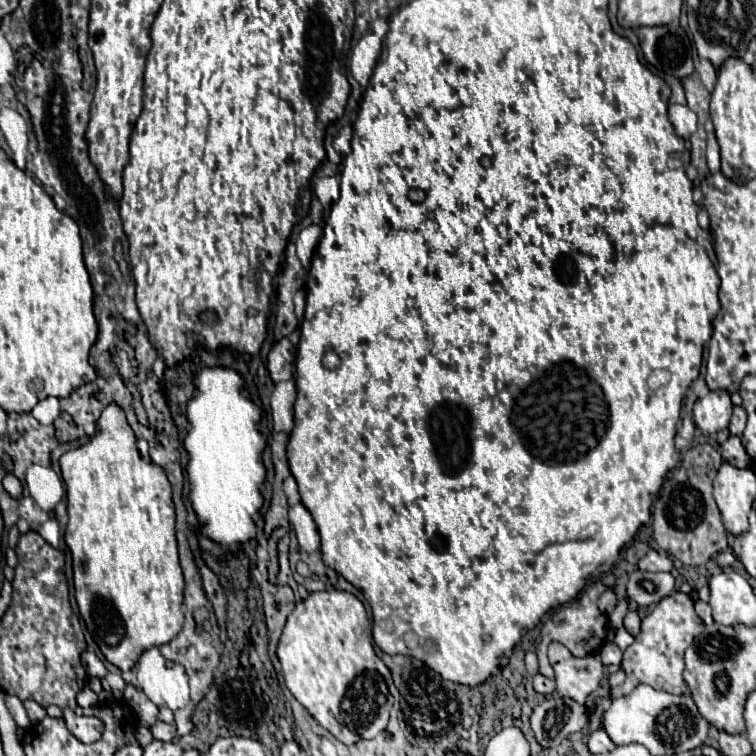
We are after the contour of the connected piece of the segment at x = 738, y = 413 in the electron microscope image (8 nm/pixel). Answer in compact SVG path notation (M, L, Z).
M734 407L734 415L730 419L730 435L742 435L746 427L746 411L742 407Z

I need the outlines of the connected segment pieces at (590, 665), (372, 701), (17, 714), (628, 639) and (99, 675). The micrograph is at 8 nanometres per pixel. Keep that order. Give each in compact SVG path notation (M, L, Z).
M554 641L548 647L548 659L556 671L556 691L562 697L584 705L588 695L600 687L604 665L598 653L580 659L574 657L562 643Z
M318 591L298 601L282 631L278 659L290 693L344 745L372 739L386 729L392 695L376 667L366 609L352 593Z
M8 695L8 697L6 697L6 707L10 709L10 713L12 713L12 717L16 719L18 727L24 727L24 729L30 727L30 719L28 719L28 715L26 715L26 709L24 709L22 701L20 701L16 695Z
M620 627L620 629L616 629L616 631L614 631L614 641L616 641L616 645L624 651L628 645L632 645L634 637L632 637L624 627Z
M84 651L82 653L82 665L84 665L84 669L88 671L88 675L92 675L92 677L96 677L96 679L104 679L106 677L106 667L104 667L104 663L96 657L96 653L94 651Z

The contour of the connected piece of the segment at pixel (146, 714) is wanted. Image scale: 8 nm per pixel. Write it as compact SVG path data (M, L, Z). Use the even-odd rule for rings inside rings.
M126 685L126 689L124 689L124 701L132 707L134 717L136 717L136 721L138 721L140 727L150 727L150 725L154 725L158 721L156 719L158 717L158 707L142 691L138 691L136 687Z

